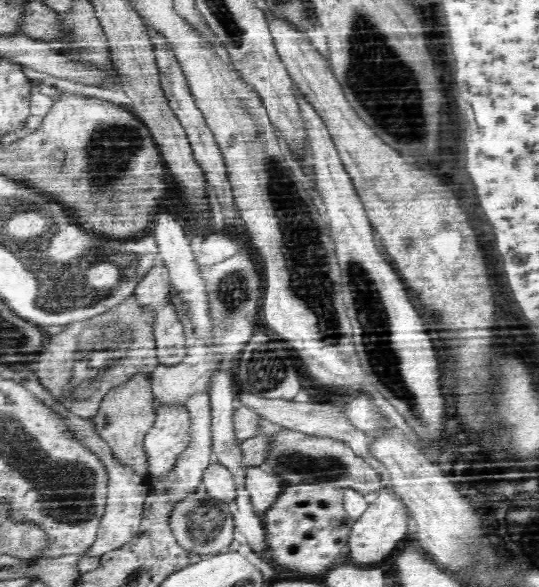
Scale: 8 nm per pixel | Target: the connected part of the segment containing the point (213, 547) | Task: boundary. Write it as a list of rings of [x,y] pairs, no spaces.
[[[203,483],[193,494],[179,499],[172,506],[171,513],[168,514],[168,524],[182,550],[200,557],[221,553],[228,549],[234,540],[234,522],[228,504],[212,498]]]

